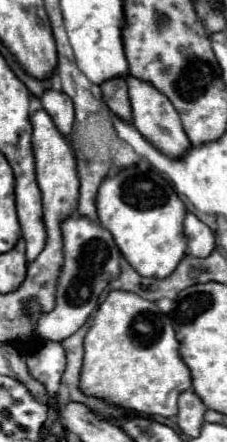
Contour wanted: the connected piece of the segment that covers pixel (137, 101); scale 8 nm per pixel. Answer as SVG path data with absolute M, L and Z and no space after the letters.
M128 76L126 82L128 82L128 92L130 92L130 102L132 102L132 122L134 122L136 130L168 158L172 158L172 160L182 158L190 150L190 140L184 132L180 116L174 110L174 106L170 104L170 100L164 94L160 94L154 86L150 86L134 76Z

